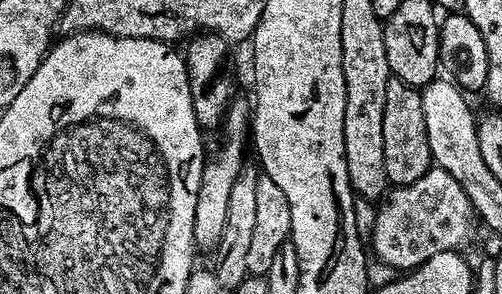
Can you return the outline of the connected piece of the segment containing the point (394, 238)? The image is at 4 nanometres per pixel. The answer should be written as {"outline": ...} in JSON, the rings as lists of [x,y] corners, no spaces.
{"outline":[[[430,168],[422,179],[414,179],[412,185],[393,188],[383,198],[382,204],[384,206],[376,209],[370,249],[375,260],[389,265],[394,271],[417,269],[426,263],[426,259],[442,251],[459,250],[464,247],[460,245],[466,244],[472,237],[474,210],[466,191],[462,191],[458,179],[454,179],[450,171]]]}

